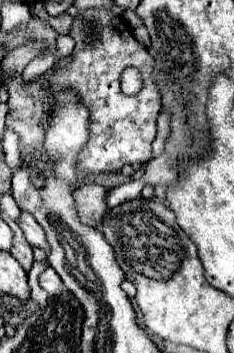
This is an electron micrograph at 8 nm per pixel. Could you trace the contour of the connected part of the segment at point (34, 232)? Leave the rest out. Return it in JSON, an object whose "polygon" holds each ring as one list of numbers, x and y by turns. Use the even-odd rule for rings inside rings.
{"polygon":[[21,211,19,219,17,219,17,225,21,227,21,231,25,233,25,239,27,239,31,245,41,247,43,251,49,251,49,243,47,243,47,239,45,239,45,231,43,231,41,225,33,219,31,213]]}

